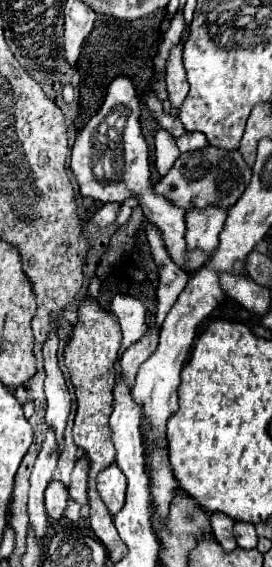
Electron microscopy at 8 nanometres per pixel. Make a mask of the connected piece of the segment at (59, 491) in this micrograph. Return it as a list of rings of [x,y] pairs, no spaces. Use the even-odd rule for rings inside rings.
[[[51,482],[45,490],[45,508],[49,518],[59,520],[63,516],[63,510],[67,508],[67,502],[69,502],[67,488],[61,482]]]

